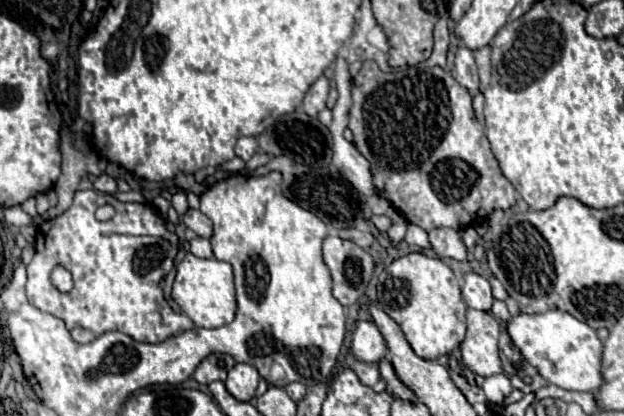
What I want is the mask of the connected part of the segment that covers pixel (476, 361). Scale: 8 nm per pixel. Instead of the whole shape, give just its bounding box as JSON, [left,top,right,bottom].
[461,309,503,377]

